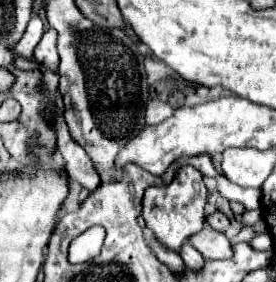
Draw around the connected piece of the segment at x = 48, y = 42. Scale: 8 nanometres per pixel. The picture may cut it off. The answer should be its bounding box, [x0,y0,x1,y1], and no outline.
[34,29,58,69]

